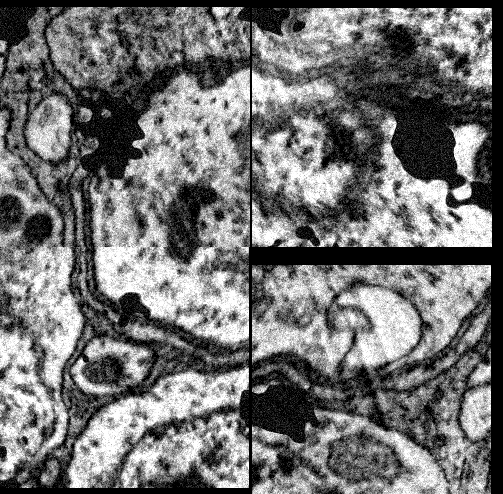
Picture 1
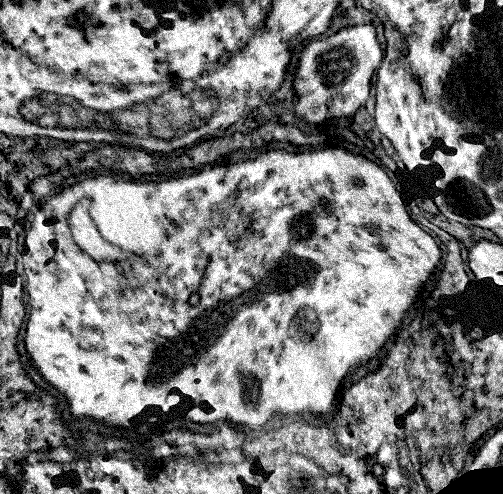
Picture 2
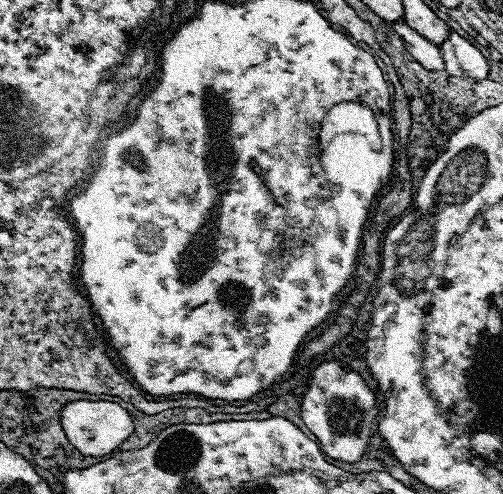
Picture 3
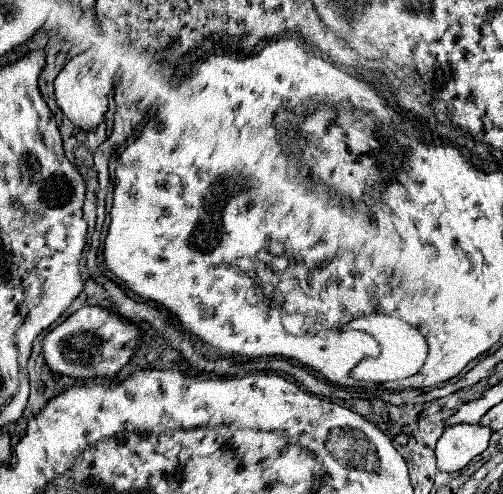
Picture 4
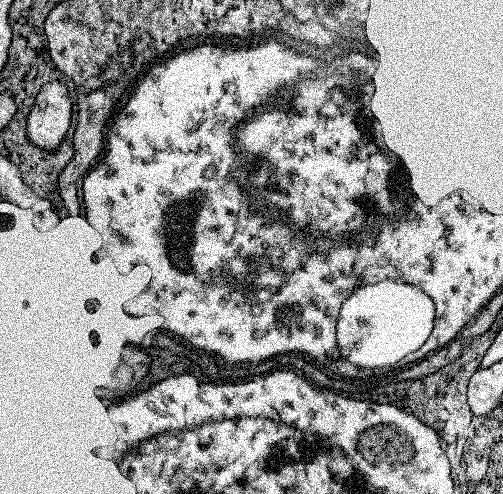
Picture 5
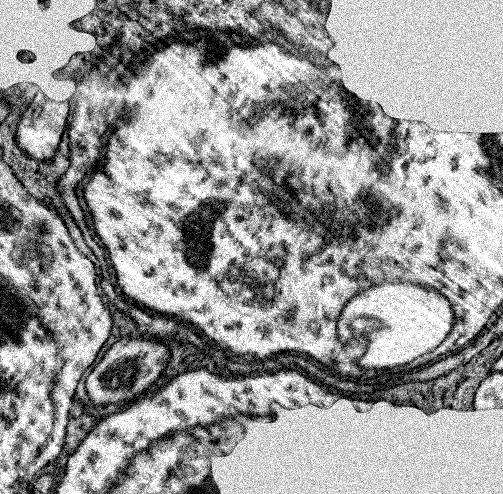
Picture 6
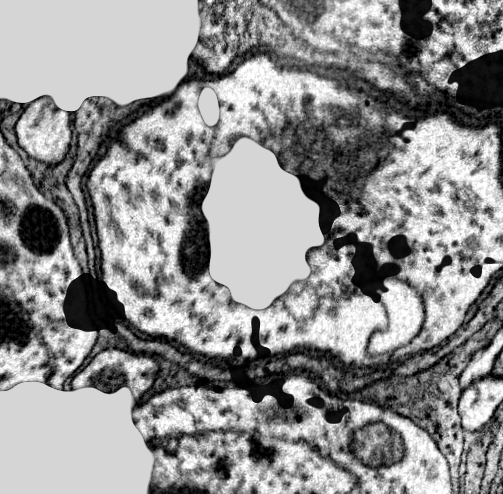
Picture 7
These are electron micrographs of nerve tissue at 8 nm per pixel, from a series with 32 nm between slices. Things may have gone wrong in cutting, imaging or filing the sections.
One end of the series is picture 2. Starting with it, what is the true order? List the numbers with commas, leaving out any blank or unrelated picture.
2, 3, 7, 4, 1, 6, 5

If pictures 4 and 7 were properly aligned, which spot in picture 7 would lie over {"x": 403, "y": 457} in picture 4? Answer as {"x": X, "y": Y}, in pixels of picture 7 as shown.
{"x": 429, "y": 430}

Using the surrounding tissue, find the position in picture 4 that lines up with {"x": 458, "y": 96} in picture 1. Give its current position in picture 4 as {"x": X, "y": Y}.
{"x": 484, "y": 143}

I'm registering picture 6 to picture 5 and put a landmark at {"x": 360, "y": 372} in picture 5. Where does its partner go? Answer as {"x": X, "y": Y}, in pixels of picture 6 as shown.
{"x": 367, "y": 374}

